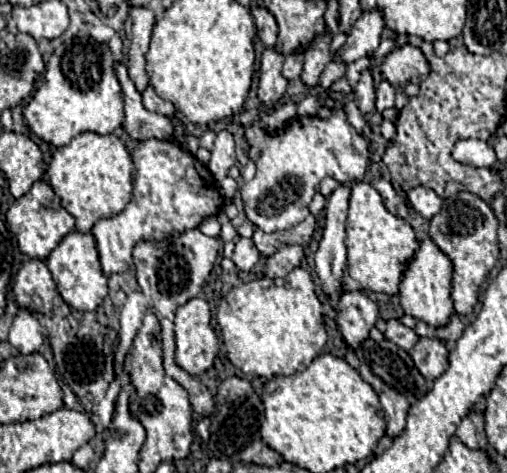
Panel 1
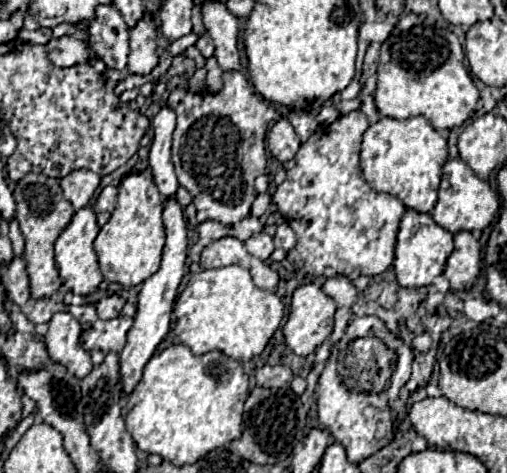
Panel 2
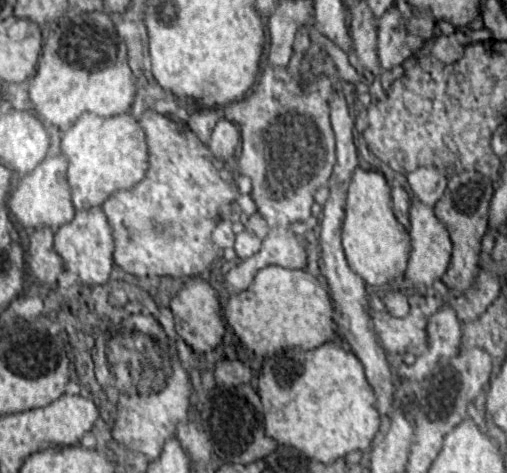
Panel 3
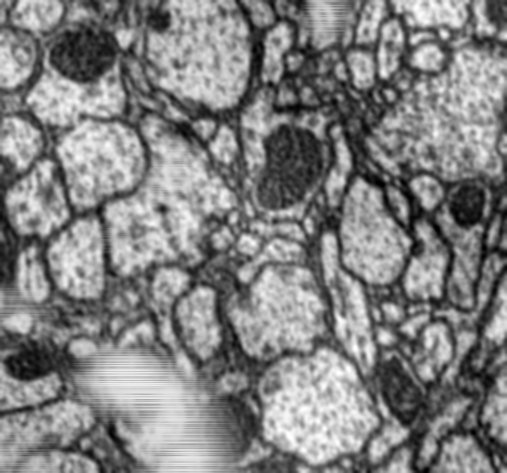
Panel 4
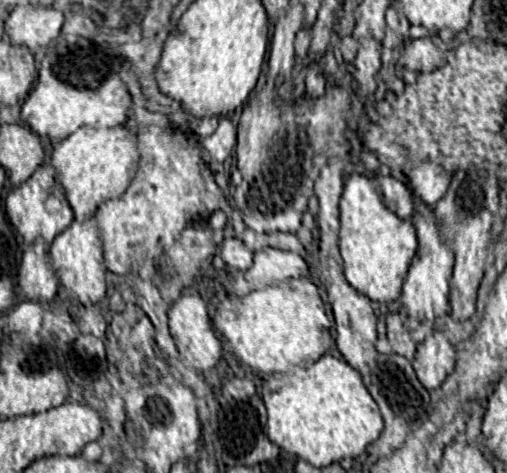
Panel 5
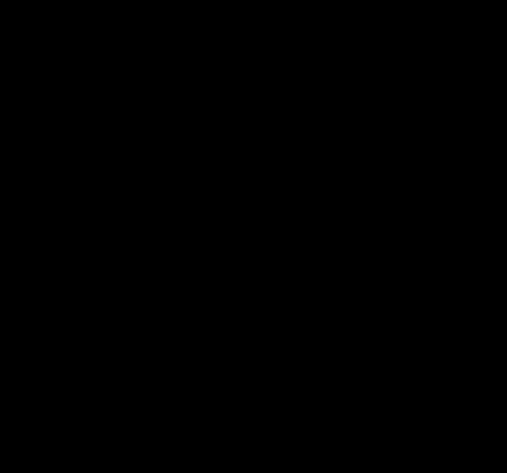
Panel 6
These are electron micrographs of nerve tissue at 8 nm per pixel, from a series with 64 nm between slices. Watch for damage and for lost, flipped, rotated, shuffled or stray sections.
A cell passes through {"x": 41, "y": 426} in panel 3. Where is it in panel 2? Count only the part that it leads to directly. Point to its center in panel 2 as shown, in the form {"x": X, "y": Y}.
{"x": 497, "y": 441}

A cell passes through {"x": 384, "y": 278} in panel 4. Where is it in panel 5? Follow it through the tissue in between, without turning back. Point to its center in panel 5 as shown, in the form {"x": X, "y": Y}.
{"x": 377, "y": 252}

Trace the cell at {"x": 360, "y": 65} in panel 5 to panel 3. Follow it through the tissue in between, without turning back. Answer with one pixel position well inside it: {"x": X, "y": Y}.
{"x": 363, "y": 28}

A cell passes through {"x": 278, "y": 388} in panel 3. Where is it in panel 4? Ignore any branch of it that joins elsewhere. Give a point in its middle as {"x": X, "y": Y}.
{"x": 316, "y": 408}

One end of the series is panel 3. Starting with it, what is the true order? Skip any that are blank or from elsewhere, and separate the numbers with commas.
3, 2, 4, 5, 1

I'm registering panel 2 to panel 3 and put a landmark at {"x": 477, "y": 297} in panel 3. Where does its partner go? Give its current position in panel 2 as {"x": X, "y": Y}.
{"x": 29, "y": 297}

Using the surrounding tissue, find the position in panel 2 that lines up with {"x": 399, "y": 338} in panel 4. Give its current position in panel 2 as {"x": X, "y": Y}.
{"x": 103, "y": 337}

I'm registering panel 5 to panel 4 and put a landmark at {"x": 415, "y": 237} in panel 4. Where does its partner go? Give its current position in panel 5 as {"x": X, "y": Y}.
{"x": 417, "y": 234}

